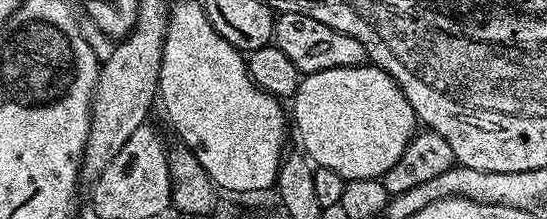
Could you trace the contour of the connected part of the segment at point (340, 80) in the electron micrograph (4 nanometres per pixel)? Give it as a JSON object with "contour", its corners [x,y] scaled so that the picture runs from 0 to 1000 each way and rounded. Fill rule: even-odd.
{"contour":[[[673,283],[651,311],[605,311],[561,333],[541,402],[532,475],[530,530],[537,553],[537,603],[548,616],[547,671],[572,753],[611,776],[625,795],[631,826],[698,813],[706,776],[713,776],[713,758],[735,721],[742,667],[764,598],[764,553],[742,429],[735,429],[713,338]]]}

